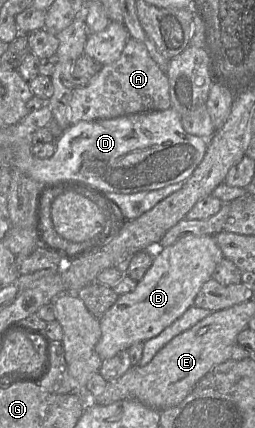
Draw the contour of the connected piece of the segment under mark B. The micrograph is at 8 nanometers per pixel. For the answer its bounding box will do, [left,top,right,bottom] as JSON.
[95,235,223,360]

